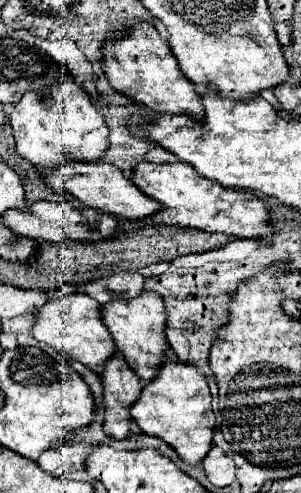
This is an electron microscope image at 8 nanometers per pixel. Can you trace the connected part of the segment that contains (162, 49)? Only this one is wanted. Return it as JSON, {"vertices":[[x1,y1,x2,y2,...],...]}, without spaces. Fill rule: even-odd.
{"vertices":[[136,23,126,39,114,39,104,43,104,73,110,85,130,97,134,103,150,107,154,113,176,113,202,119,204,107,196,87,182,75,178,61,174,59,170,45,162,41,152,23]]}

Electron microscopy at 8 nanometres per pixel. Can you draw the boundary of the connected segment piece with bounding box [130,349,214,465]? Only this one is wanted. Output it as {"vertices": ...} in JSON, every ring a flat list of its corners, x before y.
{"vertices":[[168,349,166,353,166,361,158,371,158,377,154,381,150,381,144,389,140,399,130,407,130,413,134,417,134,421,138,423,138,427,142,429,142,433,158,437,162,441,166,441,170,447,174,447,174,451,178,451,178,457,188,463,188,465,198,465,204,461,204,457,208,455,210,447,212,447,212,435,214,435,214,413,212,413,212,395,208,391,206,379,204,375,198,373,198,369,190,363,180,363,174,361,172,357,172,349]]}

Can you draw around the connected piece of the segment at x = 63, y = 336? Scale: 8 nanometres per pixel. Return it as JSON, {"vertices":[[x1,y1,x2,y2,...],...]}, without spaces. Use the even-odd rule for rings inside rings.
{"vertices":[[72,293,62,299,50,299,36,313,36,325,32,329,32,335,38,341,52,345,54,349,68,353,72,359,80,361,88,369,100,373,106,359,110,359,110,355,116,353,114,339,108,333,108,327,102,323,100,311,102,311,102,305,86,293]]}

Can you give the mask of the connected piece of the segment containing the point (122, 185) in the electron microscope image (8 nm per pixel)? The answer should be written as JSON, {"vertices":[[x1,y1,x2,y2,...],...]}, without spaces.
{"vertices":[[104,161,68,163,60,169,52,169,52,171,48,171,46,183,52,183,52,187,56,187,58,191,72,193,86,207,114,215,118,219,122,217,126,221,146,219,146,217,154,215,154,211,158,211,158,207,162,207,160,203,154,203,154,199,146,199,146,195,142,195,142,191,138,191,138,187,134,187,134,183,130,183,130,177,126,173,122,173,118,167,108,165]]}

